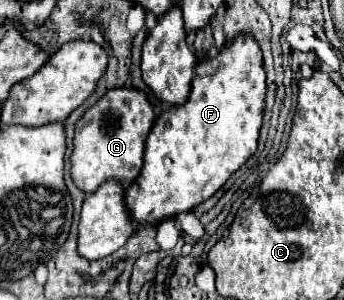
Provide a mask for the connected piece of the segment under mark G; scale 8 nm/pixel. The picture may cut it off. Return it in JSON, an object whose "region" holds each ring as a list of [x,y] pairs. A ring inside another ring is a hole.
{"region":[[[123,86],[103,94],[91,108],[85,110],[85,114],[79,118],[75,126],[71,152],[73,184],[85,194],[91,194],[105,180],[117,180],[123,186],[135,182],[143,166],[145,138],[151,132],[153,122],[155,112],[145,92]]]}

